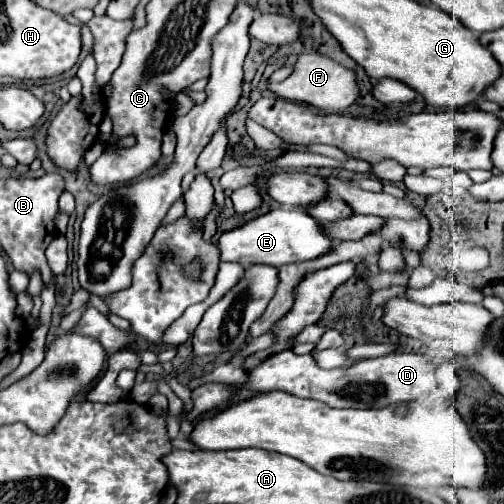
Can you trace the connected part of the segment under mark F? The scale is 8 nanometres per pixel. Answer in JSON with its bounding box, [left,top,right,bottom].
[270,53,360,111]

